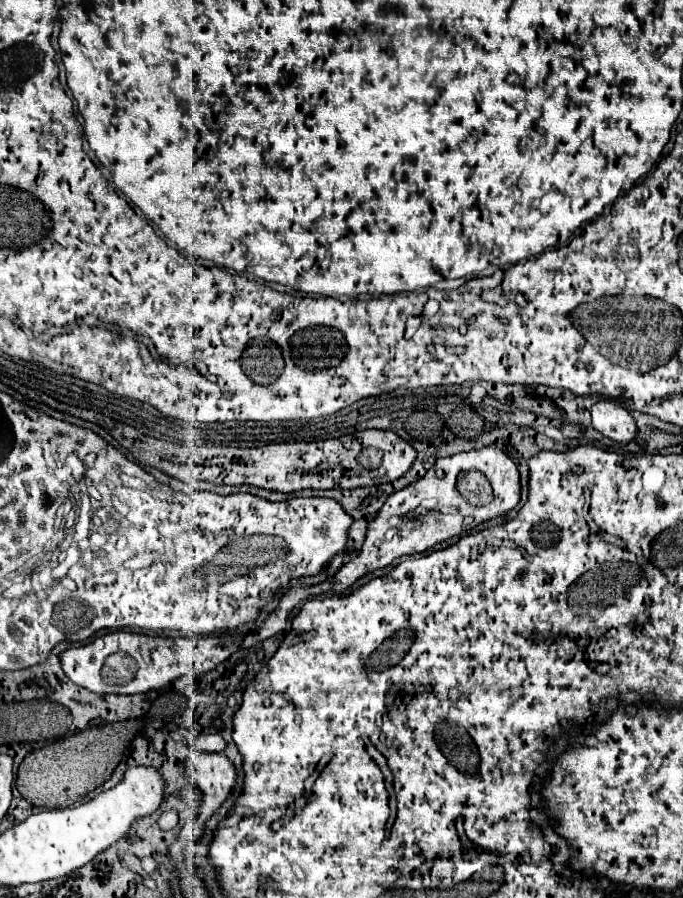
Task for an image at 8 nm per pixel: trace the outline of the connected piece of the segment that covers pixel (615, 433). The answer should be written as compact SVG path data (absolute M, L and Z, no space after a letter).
M597 402L591 408L591 424L603 436L627 444L637 436L637 424L633 416L615 402Z

